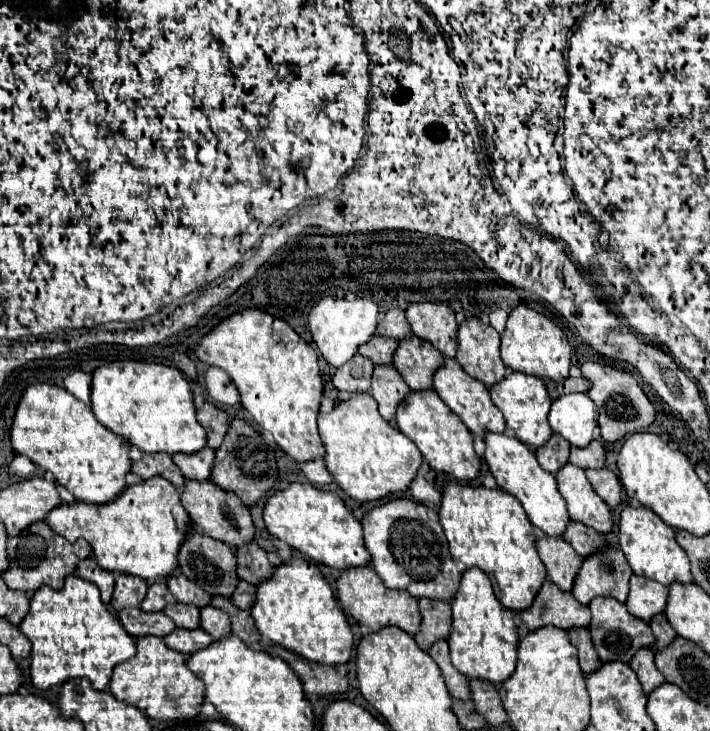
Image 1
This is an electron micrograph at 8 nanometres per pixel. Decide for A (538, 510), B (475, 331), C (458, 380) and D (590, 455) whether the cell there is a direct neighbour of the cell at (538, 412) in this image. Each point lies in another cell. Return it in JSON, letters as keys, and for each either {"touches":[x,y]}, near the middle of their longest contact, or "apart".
{"A":{"touches":[525,443]},"B":{"touches":[500,379]},"C":{"touches":[497,406]},"D":"apart"}

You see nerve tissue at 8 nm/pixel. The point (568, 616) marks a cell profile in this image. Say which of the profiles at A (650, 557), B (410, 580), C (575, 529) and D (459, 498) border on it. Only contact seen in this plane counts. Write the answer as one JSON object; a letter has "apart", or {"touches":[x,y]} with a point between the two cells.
{"A":"apart","B":"apart","C":"apart","D":{"touches":[535,596]}}

